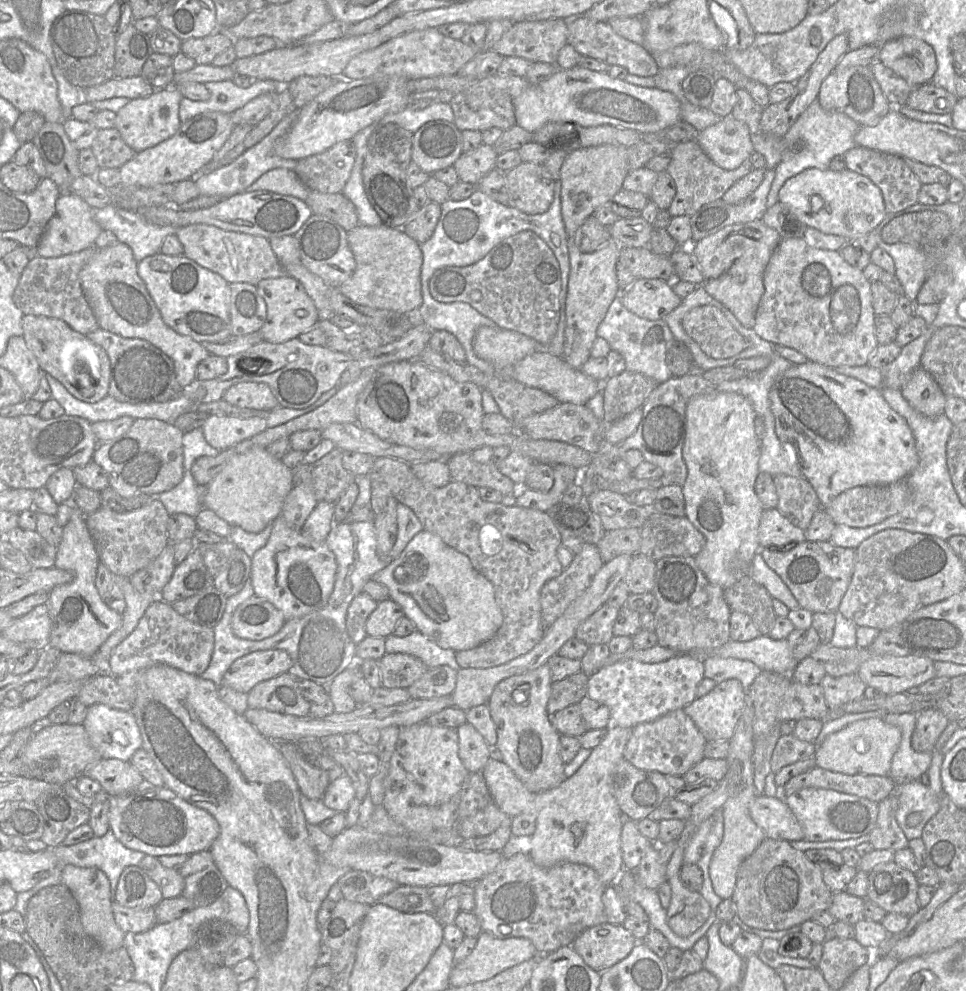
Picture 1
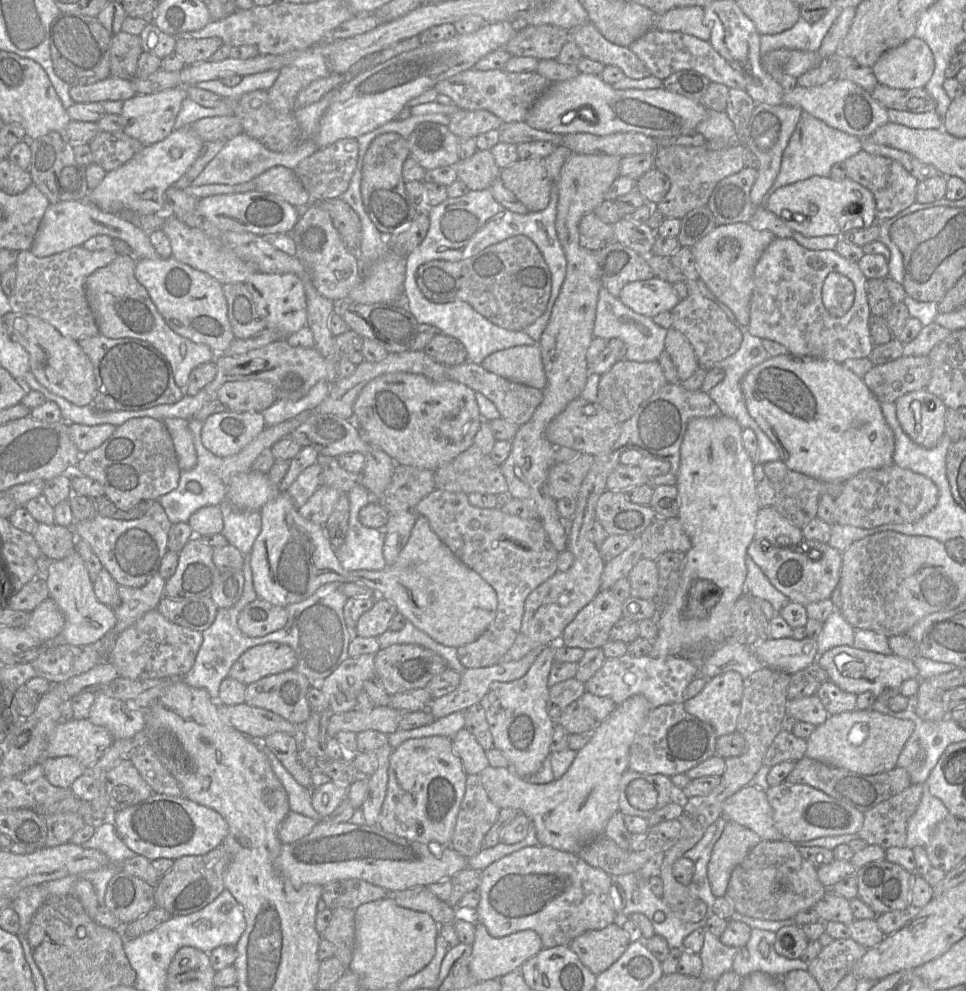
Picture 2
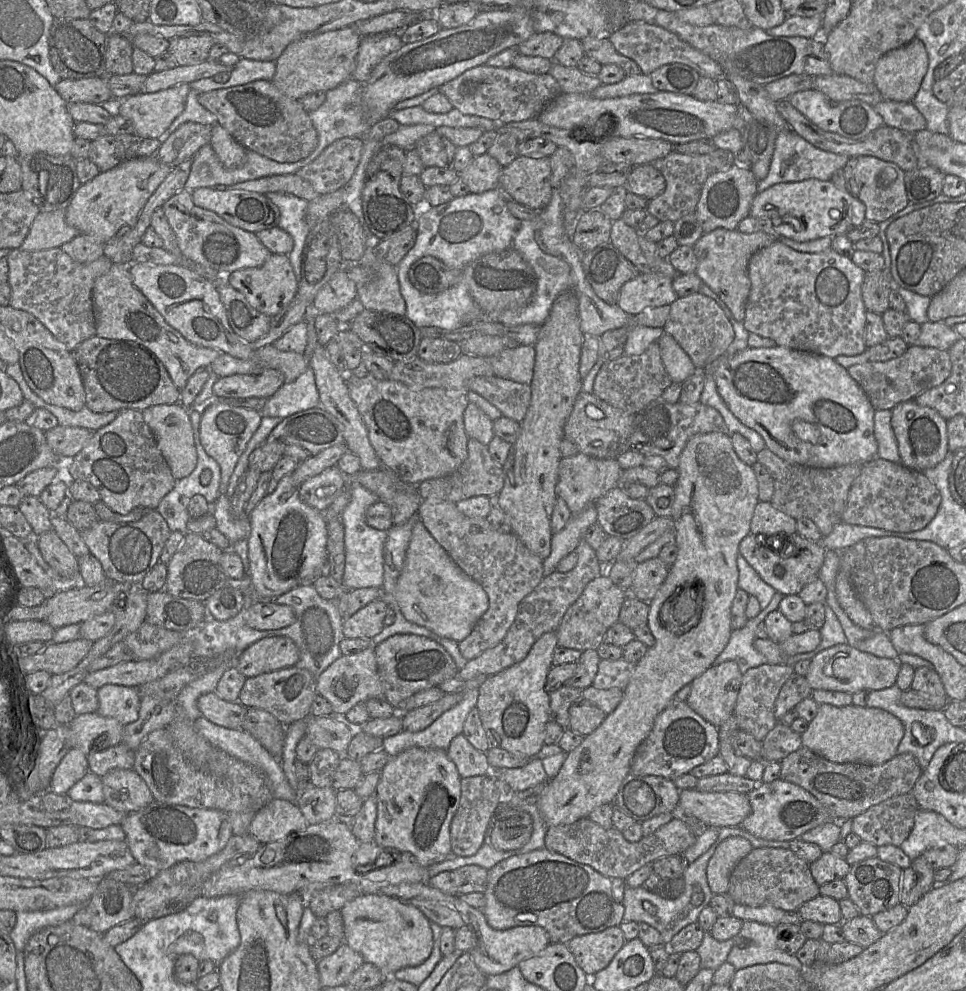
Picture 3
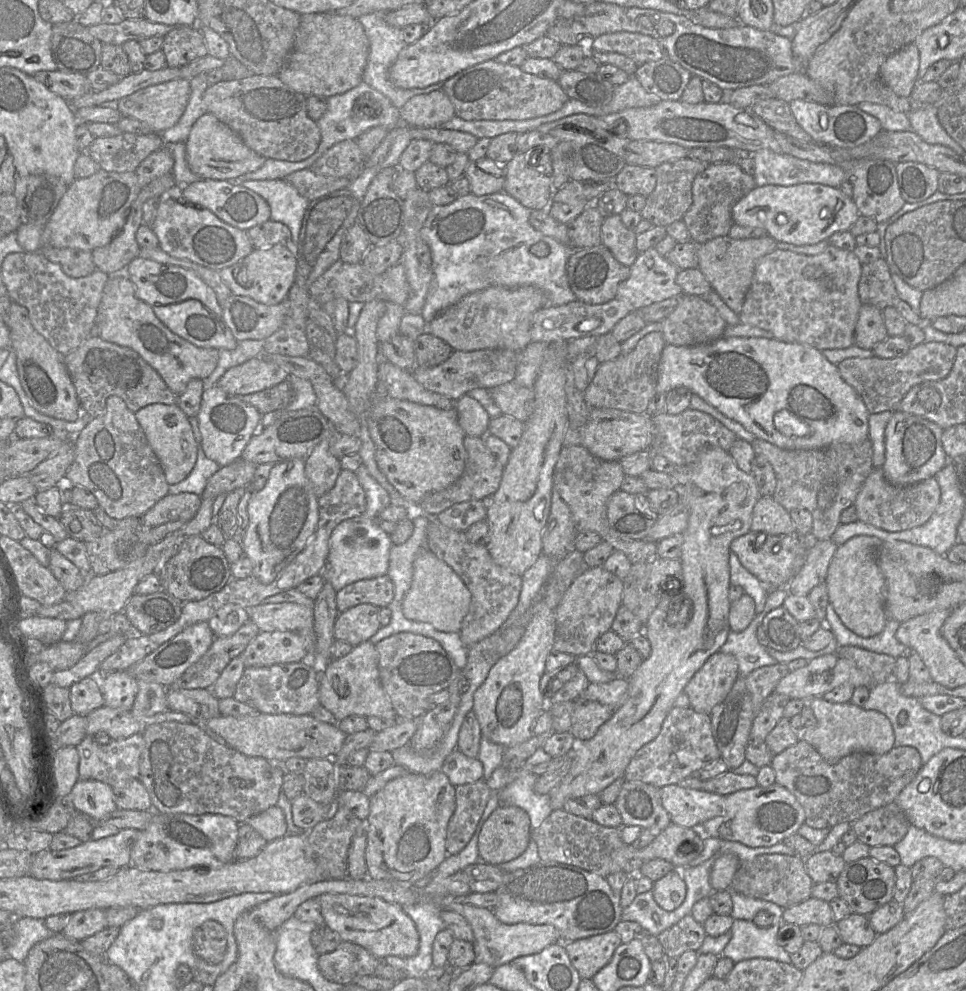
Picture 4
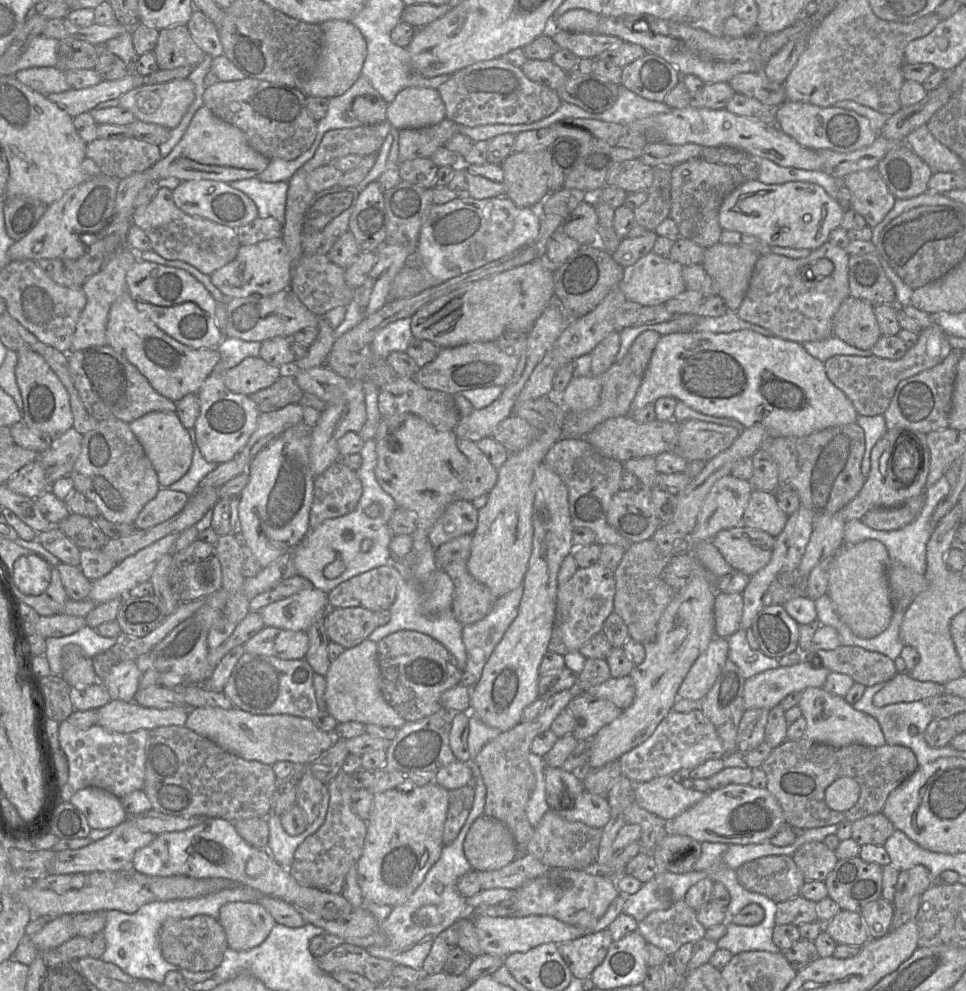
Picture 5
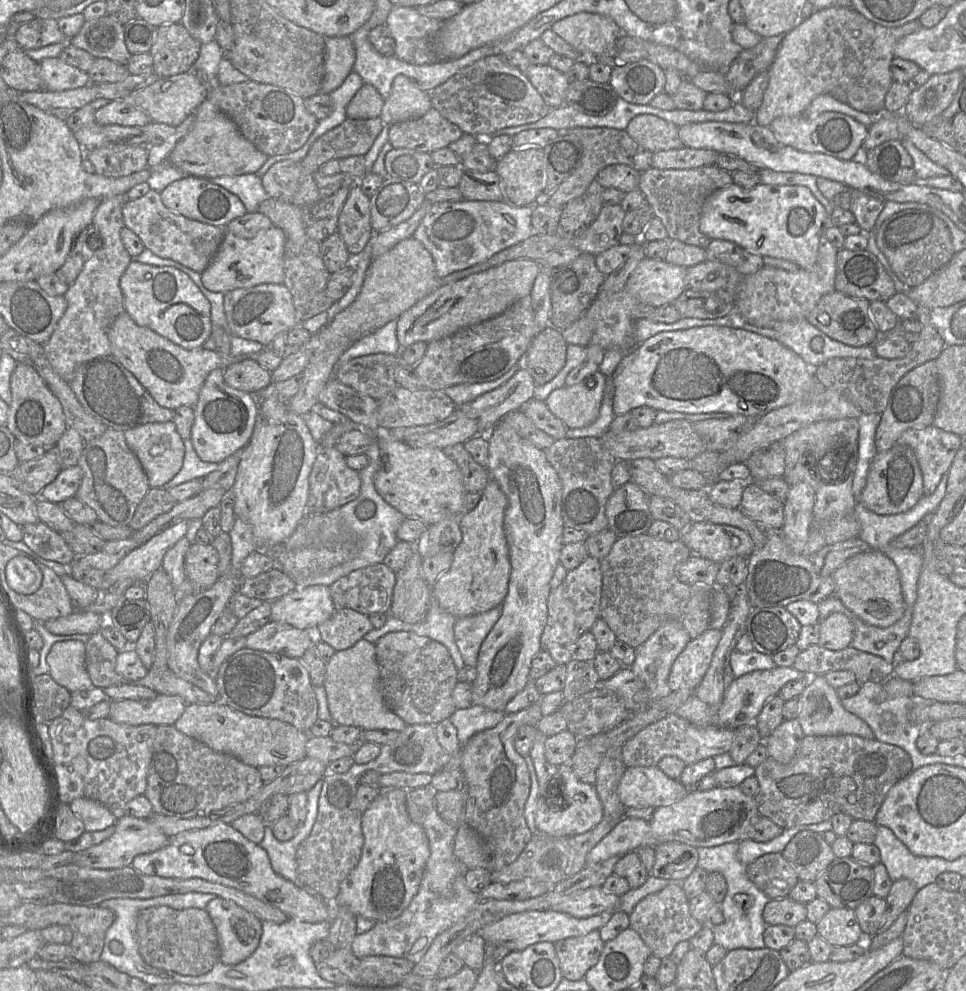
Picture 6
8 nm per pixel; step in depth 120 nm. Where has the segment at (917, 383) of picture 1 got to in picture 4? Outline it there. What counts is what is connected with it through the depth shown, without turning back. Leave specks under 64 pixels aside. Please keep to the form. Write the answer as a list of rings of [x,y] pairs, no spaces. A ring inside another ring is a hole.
[[[894,410],[885,428],[885,462],[881,468],[886,480],[908,486],[934,477],[949,461],[942,446],[943,431],[929,420]]]

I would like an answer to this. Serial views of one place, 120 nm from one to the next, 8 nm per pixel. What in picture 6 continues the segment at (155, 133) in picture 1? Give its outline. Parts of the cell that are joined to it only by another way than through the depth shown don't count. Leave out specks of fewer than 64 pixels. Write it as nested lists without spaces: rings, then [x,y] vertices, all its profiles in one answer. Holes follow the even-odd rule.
[[[185,72],[169,77],[159,77],[151,85],[131,93],[122,101],[144,111],[151,122],[177,127],[188,115],[195,112],[205,99],[208,99],[208,90],[208,87],[192,72]]]

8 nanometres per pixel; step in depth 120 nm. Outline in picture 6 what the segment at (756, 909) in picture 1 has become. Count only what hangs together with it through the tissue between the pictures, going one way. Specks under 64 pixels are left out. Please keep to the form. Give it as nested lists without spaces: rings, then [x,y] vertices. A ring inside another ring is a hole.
[[[781,853],[765,854],[746,867],[747,877],[770,899],[788,897],[800,881]]]

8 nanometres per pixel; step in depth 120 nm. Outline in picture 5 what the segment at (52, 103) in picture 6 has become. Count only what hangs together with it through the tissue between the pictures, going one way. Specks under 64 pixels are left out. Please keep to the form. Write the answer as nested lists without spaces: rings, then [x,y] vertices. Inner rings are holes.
[[[129,72],[118,80],[101,81],[94,86],[84,89],[70,89],[46,96],[51,102],[74,118],[95,109],[101,102],[120,98],[128,91],[143,85],[143,81],[143,76],[135,72]]]

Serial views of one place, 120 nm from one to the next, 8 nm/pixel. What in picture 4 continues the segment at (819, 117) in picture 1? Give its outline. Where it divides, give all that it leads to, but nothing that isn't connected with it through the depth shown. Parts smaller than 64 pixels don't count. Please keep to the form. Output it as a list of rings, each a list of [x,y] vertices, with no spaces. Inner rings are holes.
[[[768,149],[758,150],[752,156],[755,165],[754,180],[757,187],[818,183],[838,188],[846,179],[846,171],[838,165],[802,160]]]

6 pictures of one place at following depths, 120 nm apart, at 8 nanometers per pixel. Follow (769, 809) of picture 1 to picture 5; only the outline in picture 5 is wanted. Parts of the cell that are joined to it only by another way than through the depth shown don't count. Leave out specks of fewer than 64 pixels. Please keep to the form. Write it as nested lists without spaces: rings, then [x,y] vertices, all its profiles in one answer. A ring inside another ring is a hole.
[[[661,776],[634,784],[635,801],[642,808],[669,821],[699,802],[706,793],[685,788],[678,778]]]

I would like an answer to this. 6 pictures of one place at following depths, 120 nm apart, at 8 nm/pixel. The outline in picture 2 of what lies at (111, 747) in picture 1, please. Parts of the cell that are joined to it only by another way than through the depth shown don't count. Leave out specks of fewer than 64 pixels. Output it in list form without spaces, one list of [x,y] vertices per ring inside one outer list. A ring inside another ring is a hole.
[[[102,691],[96,693],[88,719],[93,724],[106,728],[114,740],[132,738],[145,727],[144,710]]]

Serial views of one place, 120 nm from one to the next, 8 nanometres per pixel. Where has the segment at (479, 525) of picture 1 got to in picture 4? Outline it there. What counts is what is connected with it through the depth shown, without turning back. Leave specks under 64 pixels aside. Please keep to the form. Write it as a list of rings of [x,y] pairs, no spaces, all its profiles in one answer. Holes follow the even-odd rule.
[[[436,517],[429,518],[427,527],[427,541],[428,549],[430,549],[437,558],[444,561],[454,570],[454,572],[461,578],[471,593],[469,610],[463,618],[459,632],[462,643],[467,648],[470,648],[486,637],[494,634],[502,627],[519,601],[522,587],[522,576],[496,564],[492,559],[486,545],[470,543],[466,539],[464,532],[453,530],[444,526],[437,520]]]

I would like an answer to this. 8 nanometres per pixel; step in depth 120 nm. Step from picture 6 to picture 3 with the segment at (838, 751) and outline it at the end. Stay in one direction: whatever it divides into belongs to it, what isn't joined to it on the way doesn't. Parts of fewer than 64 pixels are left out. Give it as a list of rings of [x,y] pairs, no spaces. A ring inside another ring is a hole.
[[[801,746],[780,761],[779,779],[796,784],[813,795],[829,812],[833,820],[847,820],[862,814],[871,806],[889,798],[912,792],[922,774],[922,768],[910,753],[896,754],[879,765],[833,763]]]

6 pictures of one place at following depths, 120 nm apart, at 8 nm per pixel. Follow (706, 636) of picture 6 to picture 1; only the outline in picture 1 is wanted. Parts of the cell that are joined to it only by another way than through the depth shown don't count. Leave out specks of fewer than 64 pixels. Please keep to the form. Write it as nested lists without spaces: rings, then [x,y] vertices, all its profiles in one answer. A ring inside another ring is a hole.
[[[729,679],[717,683],[712,691],[696,698],[683,710],[689,716],[707,741],[730,741],[737,722],[745,706],[745,689],[737,679]]]

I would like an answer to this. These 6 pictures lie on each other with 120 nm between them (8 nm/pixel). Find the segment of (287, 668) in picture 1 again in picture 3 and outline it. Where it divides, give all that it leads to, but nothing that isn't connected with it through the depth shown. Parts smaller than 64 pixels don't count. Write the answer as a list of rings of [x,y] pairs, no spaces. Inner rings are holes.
[[[268,636],[247,647],[238,657],[236,668],[249,678],[294,666],[299,658],[299,650],[291,638]]]

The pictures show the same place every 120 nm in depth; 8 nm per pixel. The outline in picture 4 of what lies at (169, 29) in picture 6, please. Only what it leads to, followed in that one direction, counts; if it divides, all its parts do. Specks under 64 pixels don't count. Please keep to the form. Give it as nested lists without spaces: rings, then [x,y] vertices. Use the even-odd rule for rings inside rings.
[[[176,26],[163,37],[161,51],[168,67],[182,67],[207,55],[205,38],[197,26]]]

